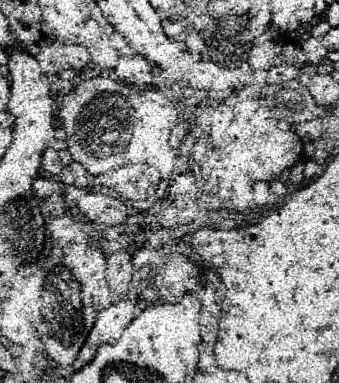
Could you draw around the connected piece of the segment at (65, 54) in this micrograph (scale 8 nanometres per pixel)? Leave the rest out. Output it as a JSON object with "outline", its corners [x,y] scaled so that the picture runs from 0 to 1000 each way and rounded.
{"outline":[[[156,110],[133,120],[133,131],[121,131],[121,141],[109,141],[103,157],[115,162],[121,188],[133,198],[168,198],[198,178],[233,188],[239,178],[263,172],[263,141],[251,141],[239,120],[186,115],[186,110]]]}

